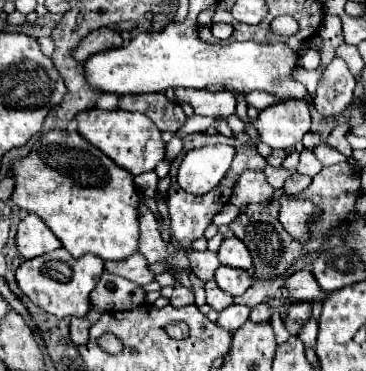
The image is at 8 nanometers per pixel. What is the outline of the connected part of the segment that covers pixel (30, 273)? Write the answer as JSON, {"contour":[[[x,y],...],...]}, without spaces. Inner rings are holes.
{"contour":[[[58,248],[54,252],[42,254],[32,260],[24,260],[16,270],[16,282],[20,290],[44,312],[54,314],[56,318],[84,318],[90,310],[90,292],[98,284],[102,276],[104,260],[94,254],[84,254],[82,258],[74,258],[68,250]]]}

